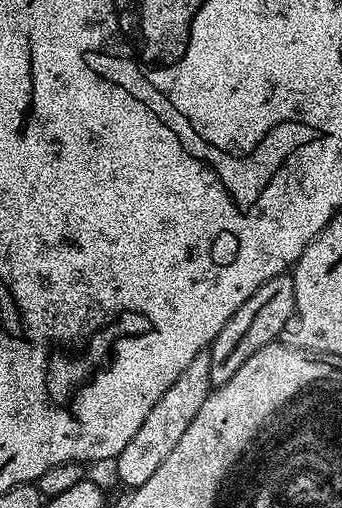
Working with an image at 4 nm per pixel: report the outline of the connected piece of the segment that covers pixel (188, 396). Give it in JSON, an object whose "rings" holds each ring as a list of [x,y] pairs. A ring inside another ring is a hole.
{"rings":[[[205,351],[196,354],[196,358],[188,362],[188,370],[184,370],[184,374],[180,374],[180,378],[176,378],[176,382],[172,382],[168,390],[164,390],[156,406],[148,410],[148,418],[144,418],[140,430],[132,434],[132,442],[128,442],[128,446],[124,446],[124,450],[116,458],[120,483],[127,484],[127,489],[133,490],[144,486],[144,482],[148,482],[148,478],[156,474],[160,462],[164,462],[172,452],[172,448],[183,437],[185,430],[199,413],[200,406],[203,406],[204,400],[208,398],[211,389],[210,353]]]}

